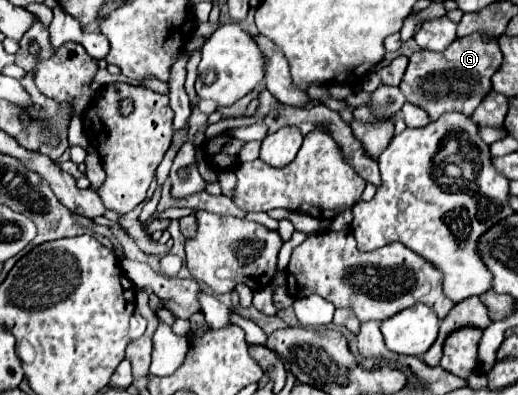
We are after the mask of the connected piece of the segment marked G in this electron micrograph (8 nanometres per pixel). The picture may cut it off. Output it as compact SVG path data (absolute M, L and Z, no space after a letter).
M478 34L456 38L450 48L446 48L446 52L414 52L410 56L400 90L404 92L408 102L414 102L424 108L430 114L430 120L438 120L438 116L452 110L472 116L482 98L490 92L490 78L500 68L500 64L502 52L498 48L498 40L484 40Z

